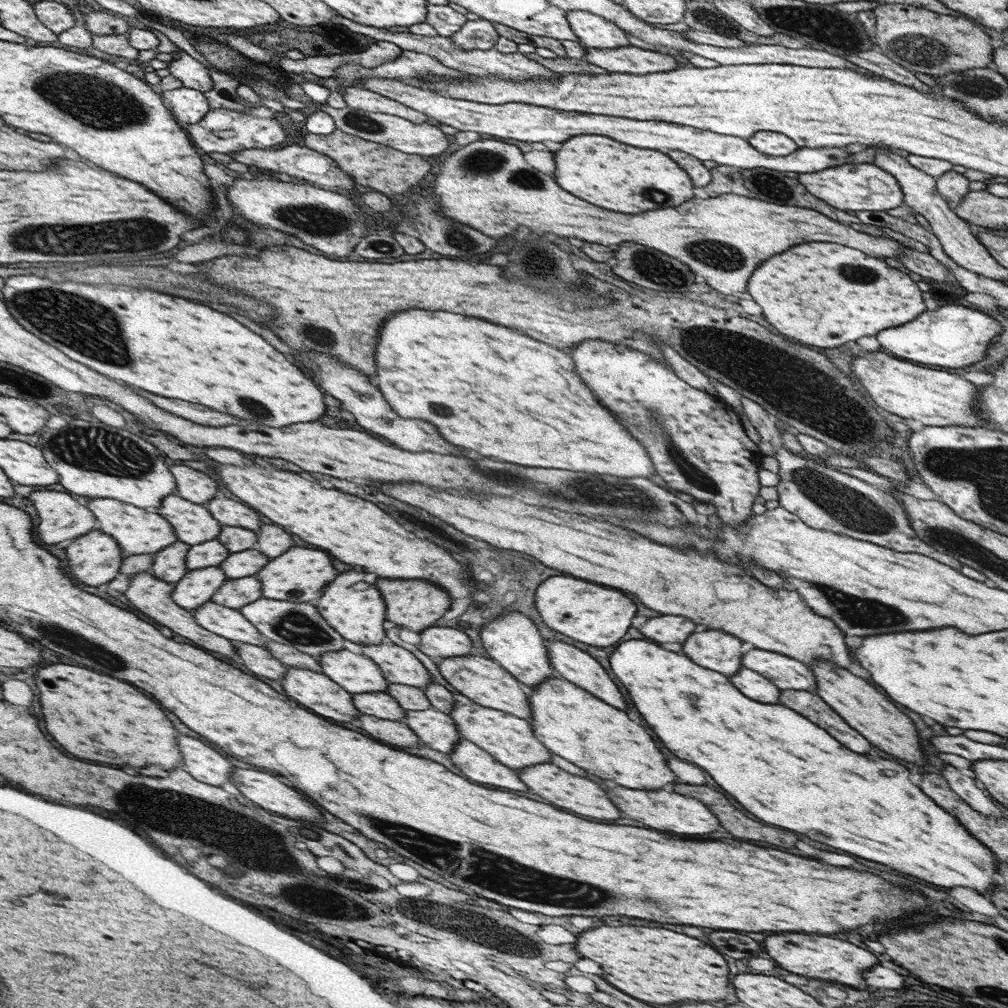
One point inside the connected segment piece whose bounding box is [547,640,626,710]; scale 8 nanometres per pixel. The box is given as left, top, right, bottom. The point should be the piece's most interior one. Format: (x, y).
(581, 669)

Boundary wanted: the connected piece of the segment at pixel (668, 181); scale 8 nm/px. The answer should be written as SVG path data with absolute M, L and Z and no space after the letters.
M584 134L570 138L554 156L558 184L570 194L600 208L640 214L646 210L674 208L692 198L692 180L678 164L658 150L624 146L608 136Z

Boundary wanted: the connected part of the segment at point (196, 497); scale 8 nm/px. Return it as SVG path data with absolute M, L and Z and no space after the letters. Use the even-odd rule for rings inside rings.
M171 463L171 473L176 474L177 486L180 486L176 492L182 498L188 499L190 502L204 504L204 502L208 502L210 498L216 496L218 484L210 476L206 476L202 472L196 472L188 466L174 466L174 464L180 463ZM178 478L180 478L180 484L178 484Z

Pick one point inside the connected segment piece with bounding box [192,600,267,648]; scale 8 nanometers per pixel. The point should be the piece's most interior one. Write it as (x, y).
(232, 624)

